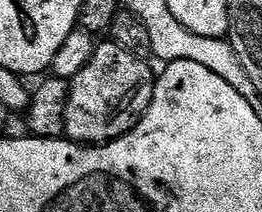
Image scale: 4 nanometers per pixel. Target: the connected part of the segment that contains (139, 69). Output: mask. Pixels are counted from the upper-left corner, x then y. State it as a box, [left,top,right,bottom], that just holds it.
[65,39,156,147]

